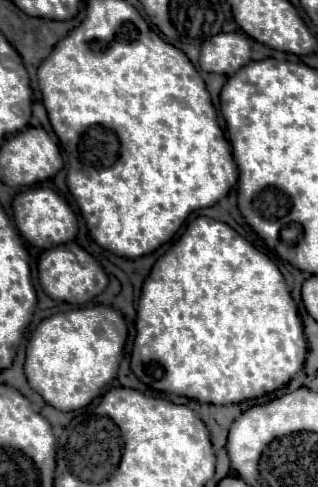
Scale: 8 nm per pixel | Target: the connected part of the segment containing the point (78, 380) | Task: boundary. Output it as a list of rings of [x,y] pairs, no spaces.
[[[107,305],[76,307],[41,321],[27,343],[25,375],[27,375],[29,385],[49,405],[53,405],[59,411],[75,411],[75,409],[87,407],[99,395],[101,387],[107,385],[109,381],[113,381],[117,375],[123,341],[127,337],[127,327],[121,321],[123,321],[123,317]]]

